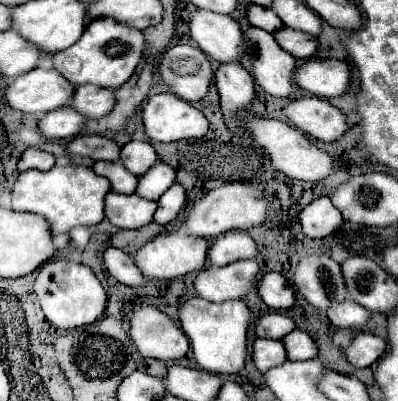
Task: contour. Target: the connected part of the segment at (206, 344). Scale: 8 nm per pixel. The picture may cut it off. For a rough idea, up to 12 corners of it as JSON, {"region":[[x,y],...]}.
{"region":[[193,297],[179,321],[201,369],[239,373],[253,311]]}

